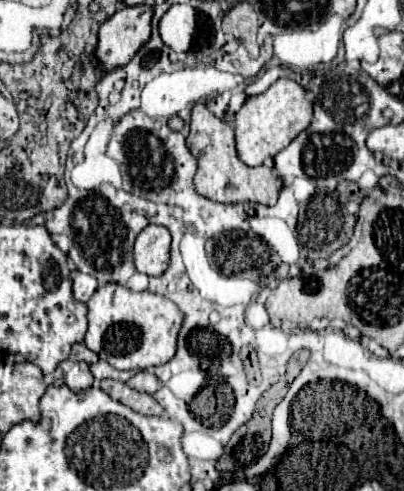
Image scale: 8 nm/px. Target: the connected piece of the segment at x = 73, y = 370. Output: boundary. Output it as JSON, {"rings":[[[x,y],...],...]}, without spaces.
{"rings":[[[74,362],[72,366],[66,366],[70,370],[62,370],[64,374],[64,382],[60,384],[68,384],[72,386],[72,392],[80,392],[92,386],[92,374],[86,362]]]}

